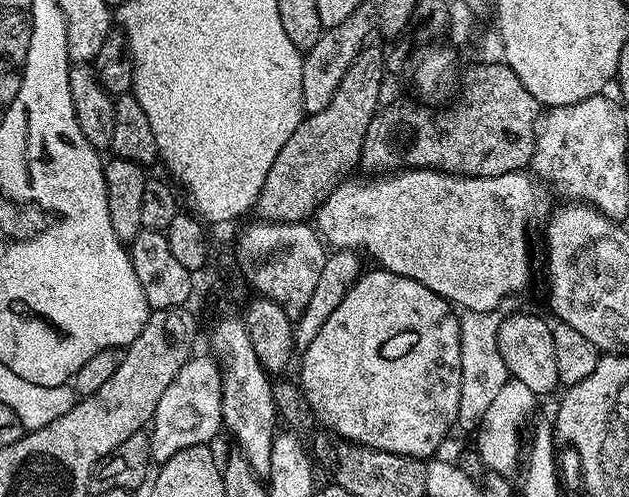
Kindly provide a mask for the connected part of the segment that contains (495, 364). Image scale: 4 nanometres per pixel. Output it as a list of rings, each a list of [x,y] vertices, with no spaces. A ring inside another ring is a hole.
[[[496,308],[489,312],[464,309],[459,316],[460,324],[460,394],[457,421],[460,427],[474,429],[499,394],[500,387],[511,378],[507,362],[498,350],[498,330],[505,314]]]

